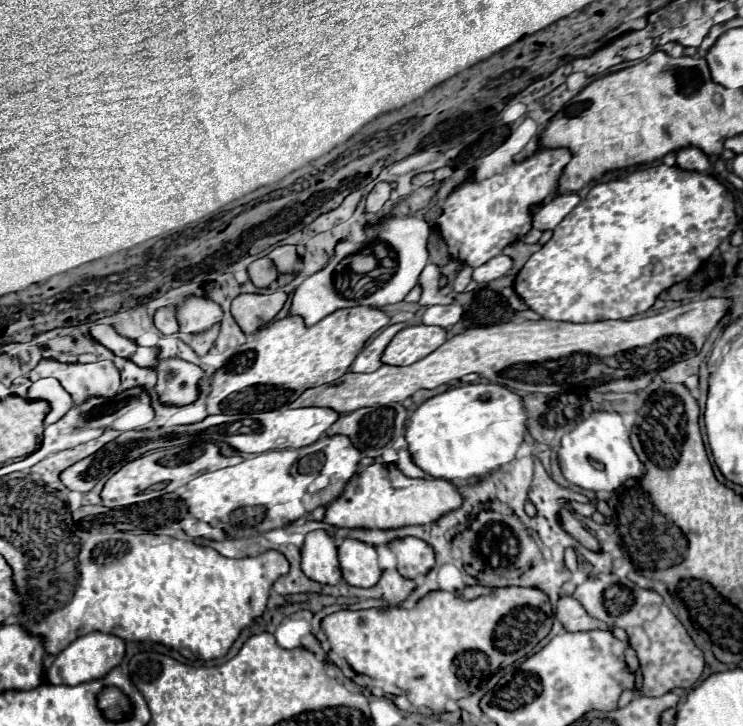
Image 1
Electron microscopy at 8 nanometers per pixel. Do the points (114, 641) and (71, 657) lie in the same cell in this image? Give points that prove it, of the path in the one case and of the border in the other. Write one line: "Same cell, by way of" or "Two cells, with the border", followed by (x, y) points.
Same cell, by way of (80, 644)

